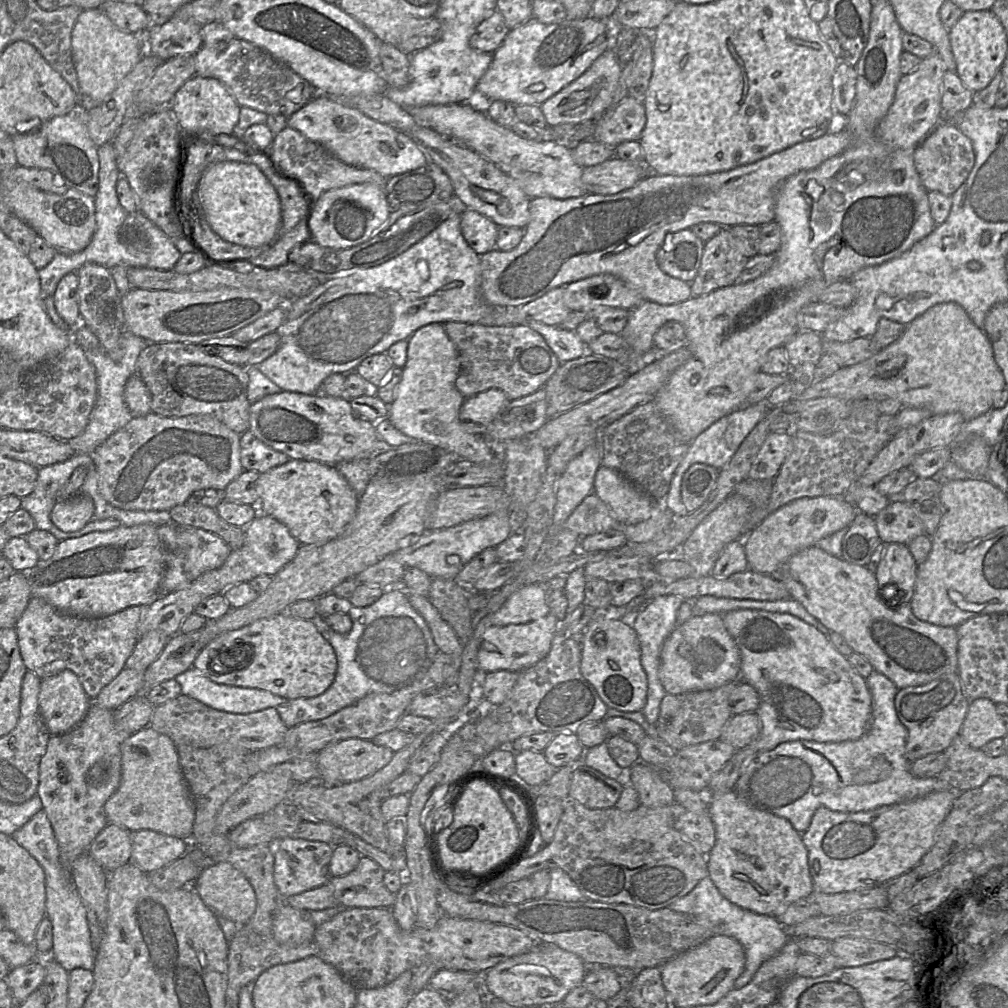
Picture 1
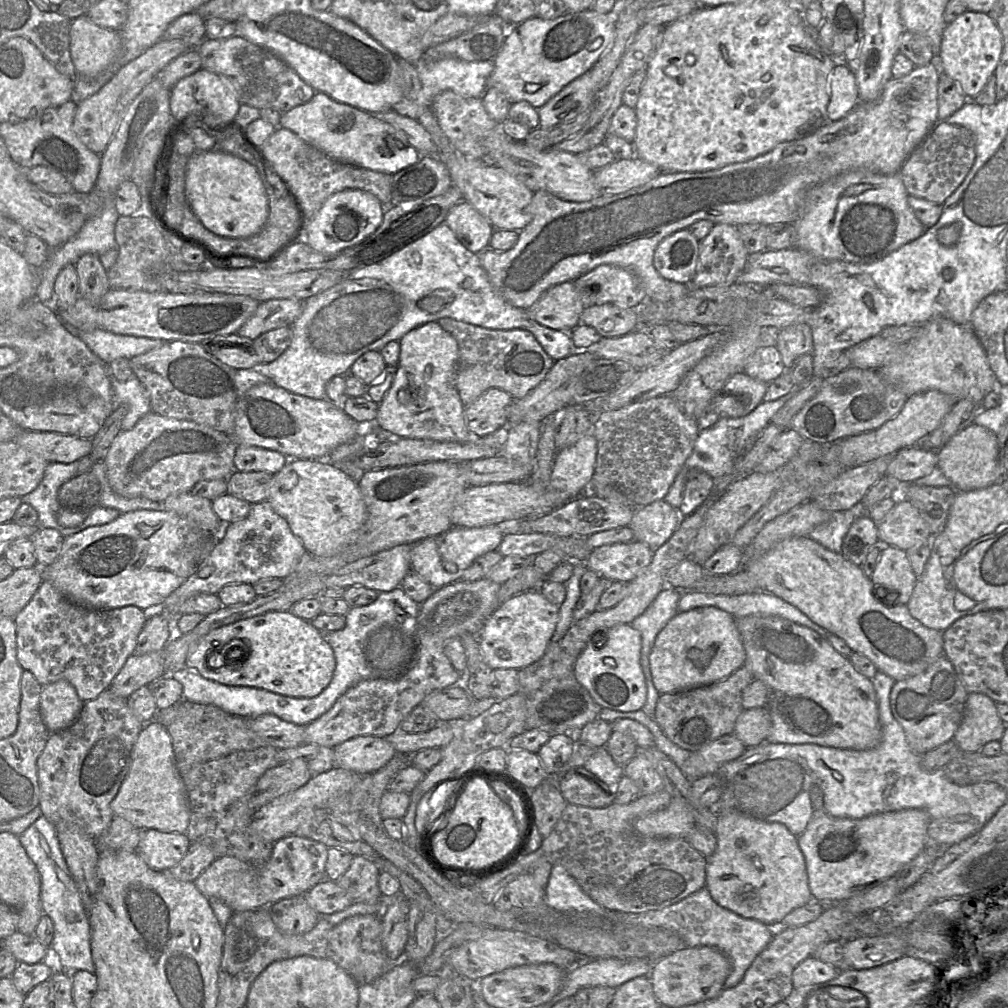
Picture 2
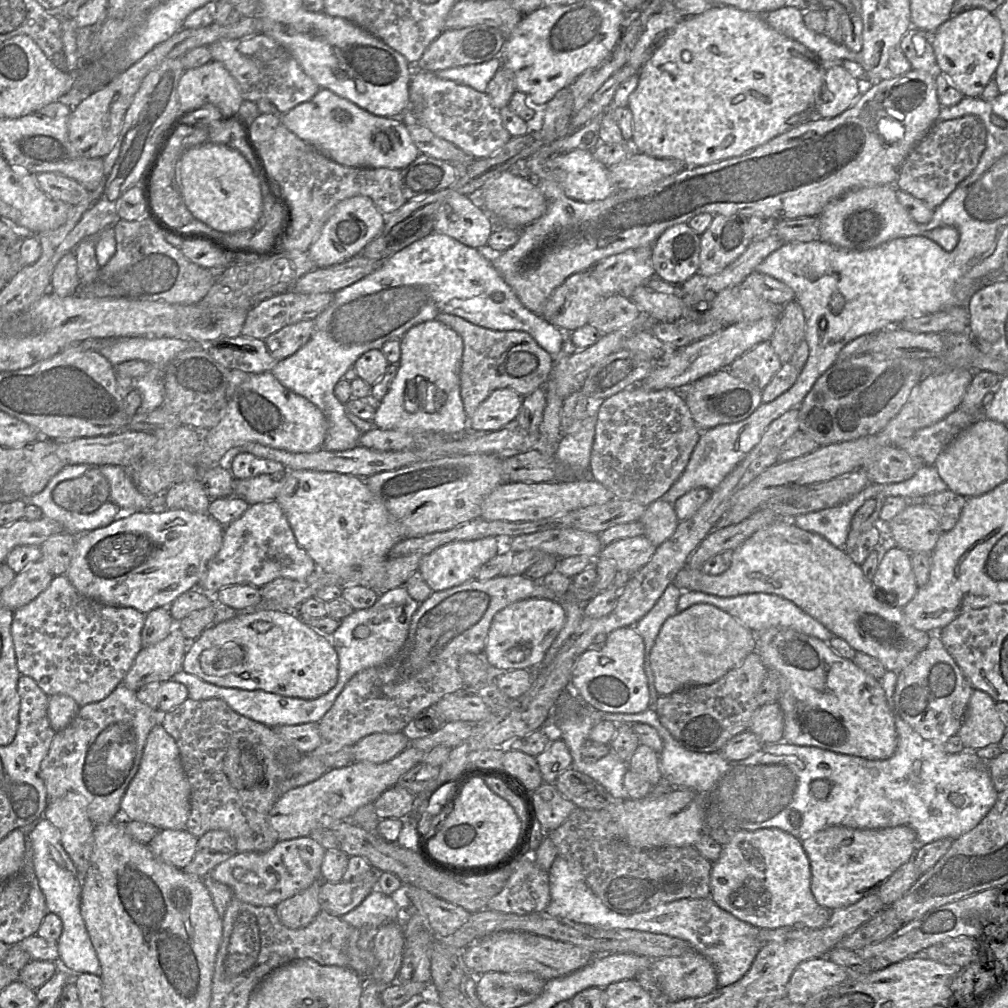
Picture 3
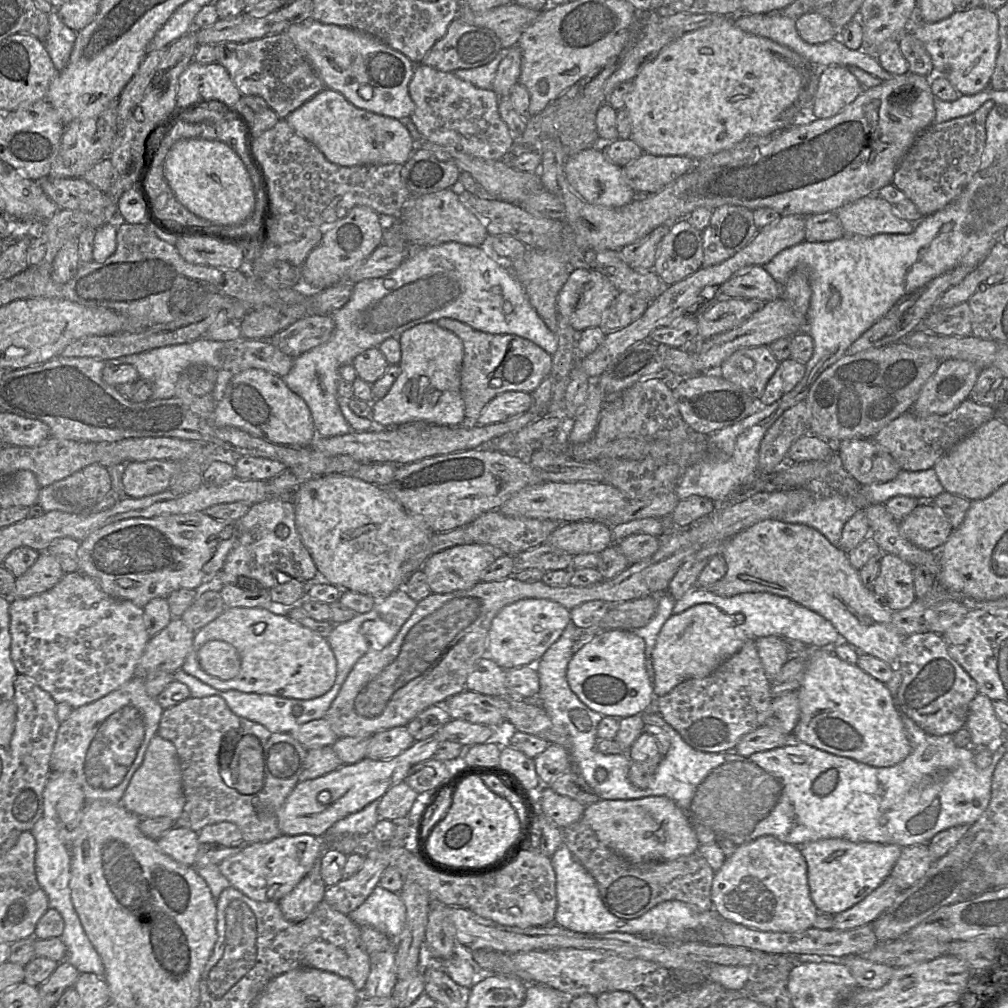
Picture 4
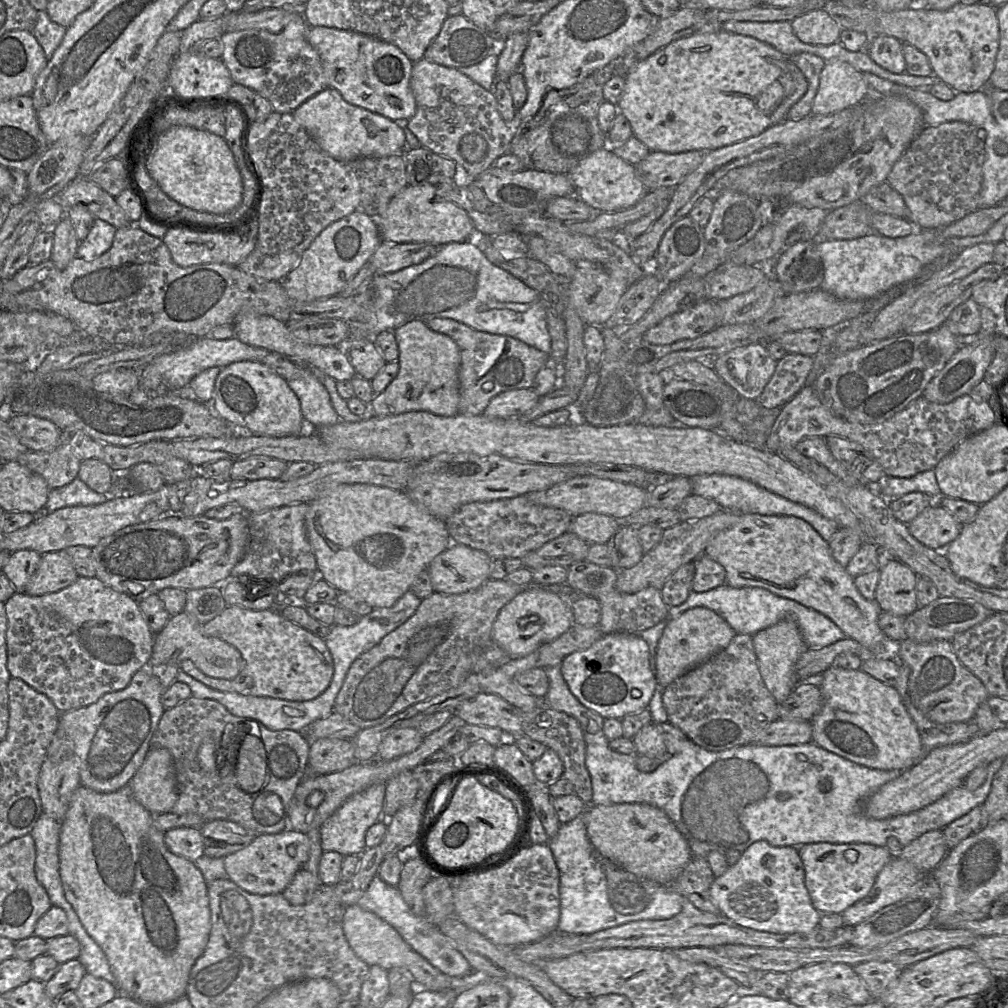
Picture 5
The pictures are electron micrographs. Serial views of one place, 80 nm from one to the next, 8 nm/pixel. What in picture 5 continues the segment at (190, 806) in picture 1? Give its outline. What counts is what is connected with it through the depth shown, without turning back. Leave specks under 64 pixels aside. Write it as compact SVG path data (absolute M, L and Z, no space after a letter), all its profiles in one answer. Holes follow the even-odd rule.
M151 747L130 783L134 798L151 814L170 813L178 799L178 784L170 752Z

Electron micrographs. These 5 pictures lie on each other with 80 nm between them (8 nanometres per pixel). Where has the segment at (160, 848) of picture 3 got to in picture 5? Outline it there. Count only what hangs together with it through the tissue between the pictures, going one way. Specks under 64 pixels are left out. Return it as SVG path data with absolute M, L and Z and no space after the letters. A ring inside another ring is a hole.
M180 827L164 834L166 847L175 855L191 862L204 855L204 843L200 828Z

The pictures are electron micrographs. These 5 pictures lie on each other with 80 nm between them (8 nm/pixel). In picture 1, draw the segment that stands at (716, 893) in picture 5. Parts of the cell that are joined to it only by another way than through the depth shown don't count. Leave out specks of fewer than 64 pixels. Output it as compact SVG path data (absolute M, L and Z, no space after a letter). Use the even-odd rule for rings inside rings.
M734 789L724 793L708 793L706 798L708 800L708 812L712 818L716 830L715 845L706 856L708 875L719 892L727 900L743 909L757 914L776 916L791 903L799 899L809 898L812 895L814 891L814 884L809 871L807 848L803 843L802 834L794 829L789 820L748 804L739 797Z

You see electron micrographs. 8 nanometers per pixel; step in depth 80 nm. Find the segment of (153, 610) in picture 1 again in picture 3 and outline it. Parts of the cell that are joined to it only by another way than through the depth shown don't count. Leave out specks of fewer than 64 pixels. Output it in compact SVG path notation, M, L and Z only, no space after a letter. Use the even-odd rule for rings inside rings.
M275 500L251 504L237 520L224 527L222 546L209 562L204 579L196 588L214 597L223 587L249 584L260 588L276 578L301 581L317 566L298 544L288 519Z

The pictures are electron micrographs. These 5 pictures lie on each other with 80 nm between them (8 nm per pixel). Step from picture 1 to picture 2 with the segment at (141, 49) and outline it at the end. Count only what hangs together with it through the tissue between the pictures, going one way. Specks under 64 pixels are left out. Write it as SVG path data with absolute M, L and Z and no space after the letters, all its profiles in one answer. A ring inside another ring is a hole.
M86 15L72 20L70 55L77 75L95 78L114 68L121 48L122 40L117 31L94 24Z

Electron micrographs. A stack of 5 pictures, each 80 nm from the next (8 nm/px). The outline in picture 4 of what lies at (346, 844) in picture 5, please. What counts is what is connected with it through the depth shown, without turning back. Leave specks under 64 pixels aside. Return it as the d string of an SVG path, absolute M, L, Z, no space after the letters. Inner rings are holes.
M380 799L368 804L362 810L337 821L322 838L337 838L347 834L367 834L379 820L378 806Z

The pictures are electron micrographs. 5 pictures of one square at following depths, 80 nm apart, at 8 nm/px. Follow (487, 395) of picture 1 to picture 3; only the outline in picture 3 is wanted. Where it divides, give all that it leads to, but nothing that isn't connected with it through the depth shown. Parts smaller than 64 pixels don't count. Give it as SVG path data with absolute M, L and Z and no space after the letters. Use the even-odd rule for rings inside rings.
M511 389L494 390L469 417L468 428L475 432L491 432L516 421L522 396Z

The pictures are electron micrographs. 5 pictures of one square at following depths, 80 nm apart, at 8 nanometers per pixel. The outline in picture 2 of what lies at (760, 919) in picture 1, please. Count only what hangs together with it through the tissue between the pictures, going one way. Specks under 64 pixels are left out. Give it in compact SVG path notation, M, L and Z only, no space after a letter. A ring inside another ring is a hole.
M704 886L681 901L659 910L621 914L621 922L647 927L660 927L677 933L685 947L712 947L729 960L731 971L724 982L724 989L736 986L743 979L754 959L768 946L774 928L757 920L747 919L718 905Z

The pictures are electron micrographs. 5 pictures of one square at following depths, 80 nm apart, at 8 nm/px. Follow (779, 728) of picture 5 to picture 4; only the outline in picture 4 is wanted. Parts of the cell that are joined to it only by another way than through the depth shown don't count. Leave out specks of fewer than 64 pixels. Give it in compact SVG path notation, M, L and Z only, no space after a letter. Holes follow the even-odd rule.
M760 726L744 735L736 744L734 750L744 756L793 743L792 734L780 732L770 726Z

